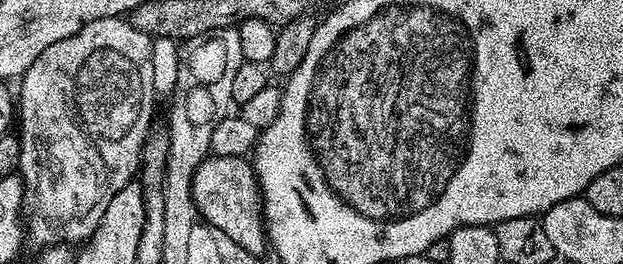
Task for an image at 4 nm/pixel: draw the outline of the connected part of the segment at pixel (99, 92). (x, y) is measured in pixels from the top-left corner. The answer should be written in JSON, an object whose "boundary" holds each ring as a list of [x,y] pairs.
{"boundary":[[[109,17],[107,19],[96,19],[88,23],[83,30],[77,31],[69,38],[63,38],[60,42],[52,43],[43,50],[35,62],[21,77],[19,85],[21,90],[17,92],[17,106],[19,109],[19,124],[21,120],[21,132],[19,139],[21,149],[19,150],[19,162],[17,172],[21,177],[21,185],[25,187],[25,203],[23,205],[23,220],[27,225],[27,240],[31,245],[52,246],[54,244],[67,244],[70,246],[80,245],[93,235],[95,226],[99,226],[99,218],[103,218],[103,210],[107,210],[107,202],[123,190],[138,175],[141,168],[141,151],[145,145],[145,139],[151,135],[149,128],[153,124],[152,116],[157,102],[154,90],[154,75],[152,73],[151,46],[154,39],[137,30],[128,19],[122,17]]]}

